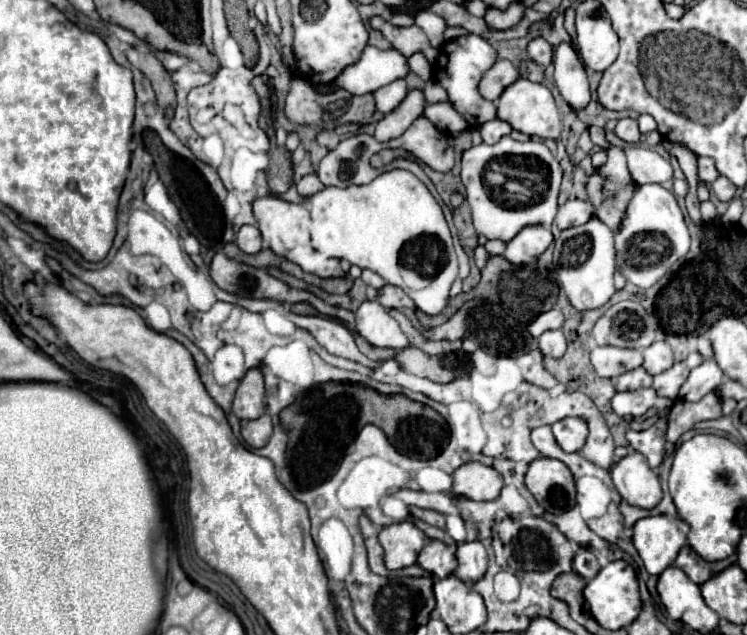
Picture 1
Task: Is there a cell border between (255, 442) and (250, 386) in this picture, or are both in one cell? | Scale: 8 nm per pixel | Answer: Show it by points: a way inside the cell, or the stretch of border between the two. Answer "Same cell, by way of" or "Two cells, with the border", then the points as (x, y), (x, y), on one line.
Two cells, with the border (242, 422), (260, 418), (260, 416), (263, 416), (266, 412)

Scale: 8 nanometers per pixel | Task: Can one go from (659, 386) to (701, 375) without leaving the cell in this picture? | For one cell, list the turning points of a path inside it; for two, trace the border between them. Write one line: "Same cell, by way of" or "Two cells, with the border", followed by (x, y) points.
Two cells, with the border (678, 399), (680, 388), (688, 379), (690, 372), (694, 368), (696, 368), (696, 366), (699, 366), (702, 362), (704, 362), (705, 359)

